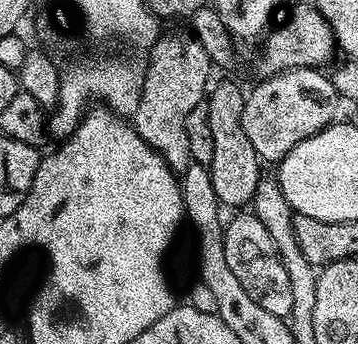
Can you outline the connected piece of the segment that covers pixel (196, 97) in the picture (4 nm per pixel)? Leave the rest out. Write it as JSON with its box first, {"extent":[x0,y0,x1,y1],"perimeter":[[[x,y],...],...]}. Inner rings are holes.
{"extent":[131,29,213,175],"perimeter":[[[187,29],[162,32],[148,48],[147,55],[144,85],[131,122],[139,137],[163,157],[173,173],[182,175],[192,163],[185,129],[187,116],[208,94],[213,62],[203,45]]]}

